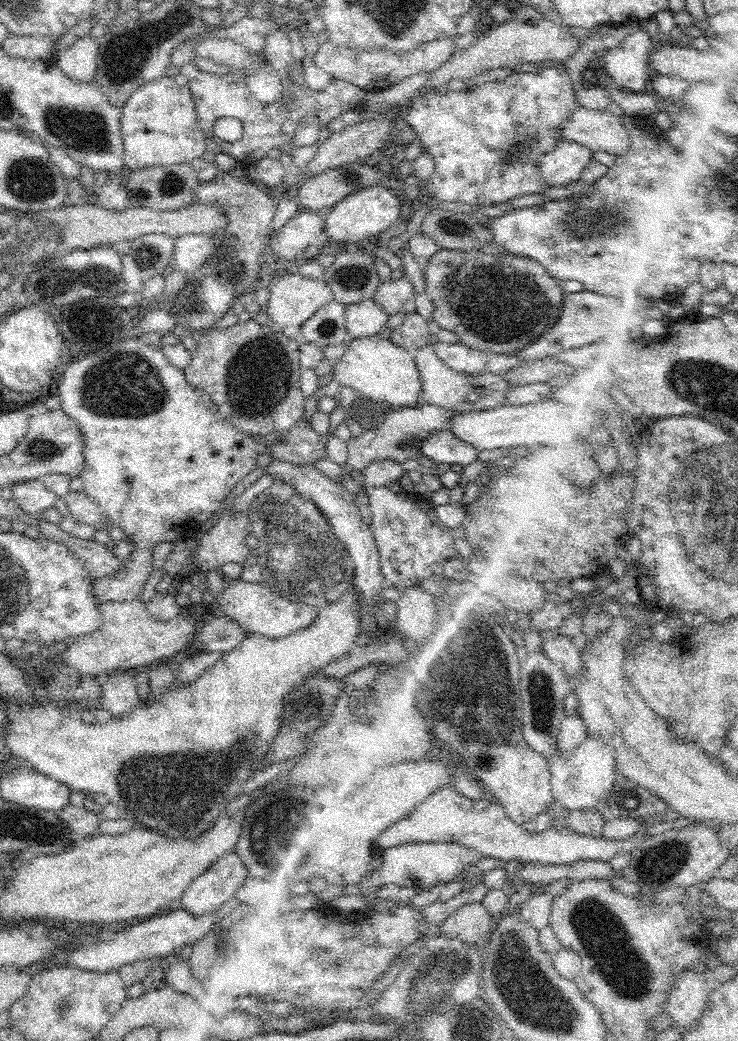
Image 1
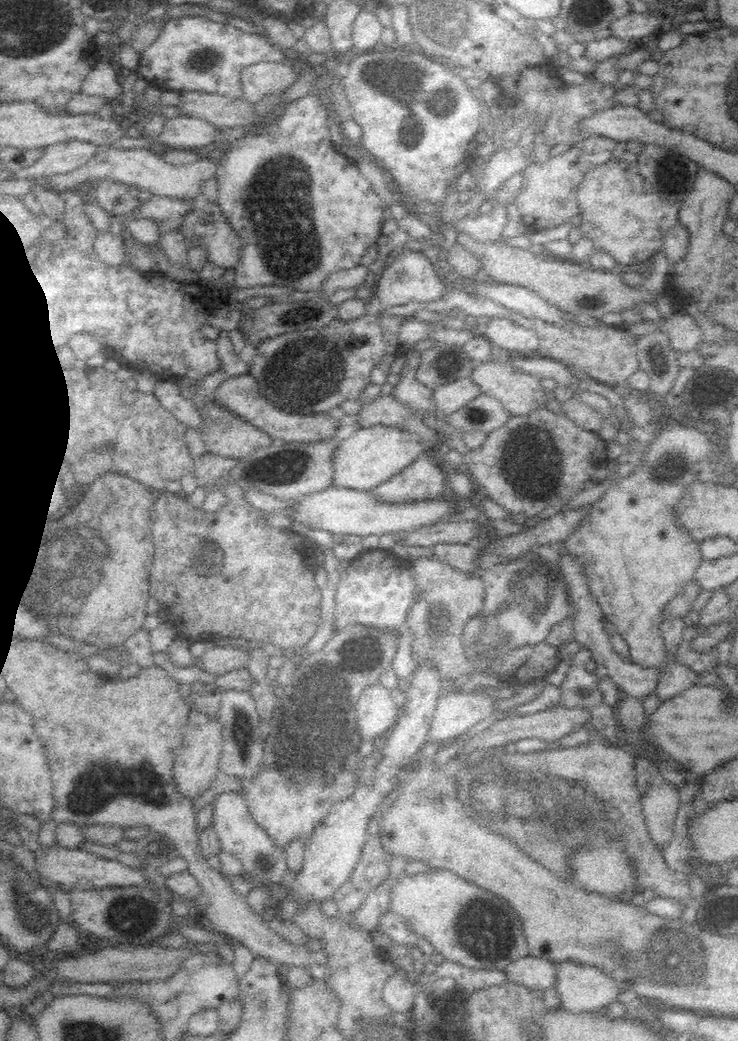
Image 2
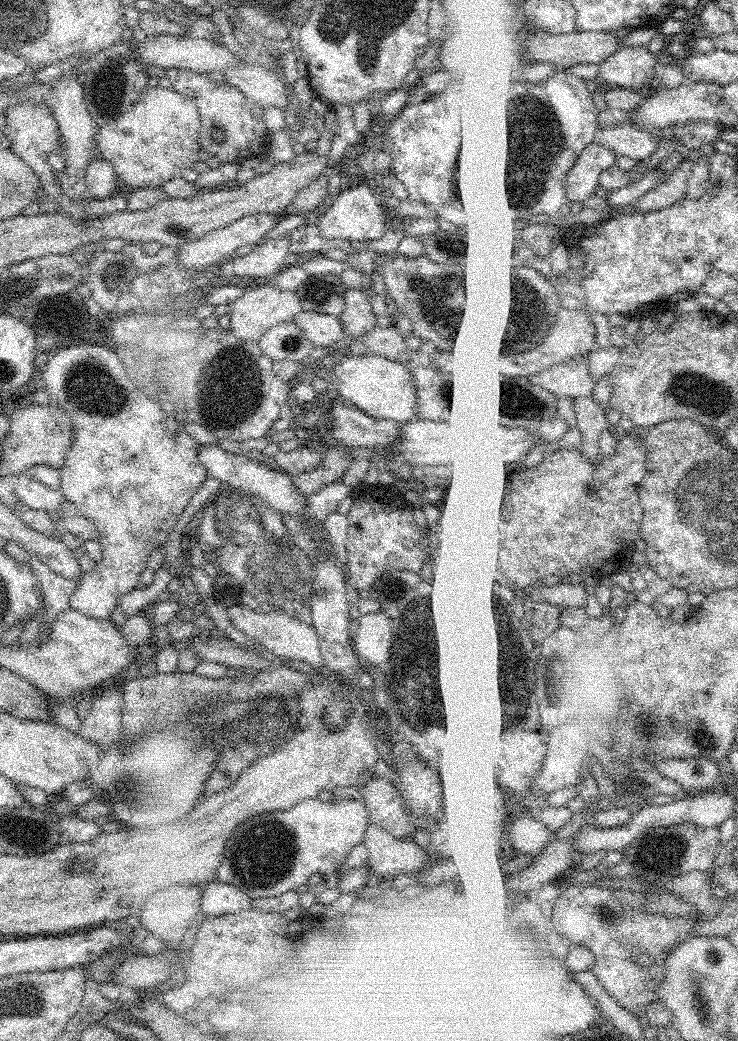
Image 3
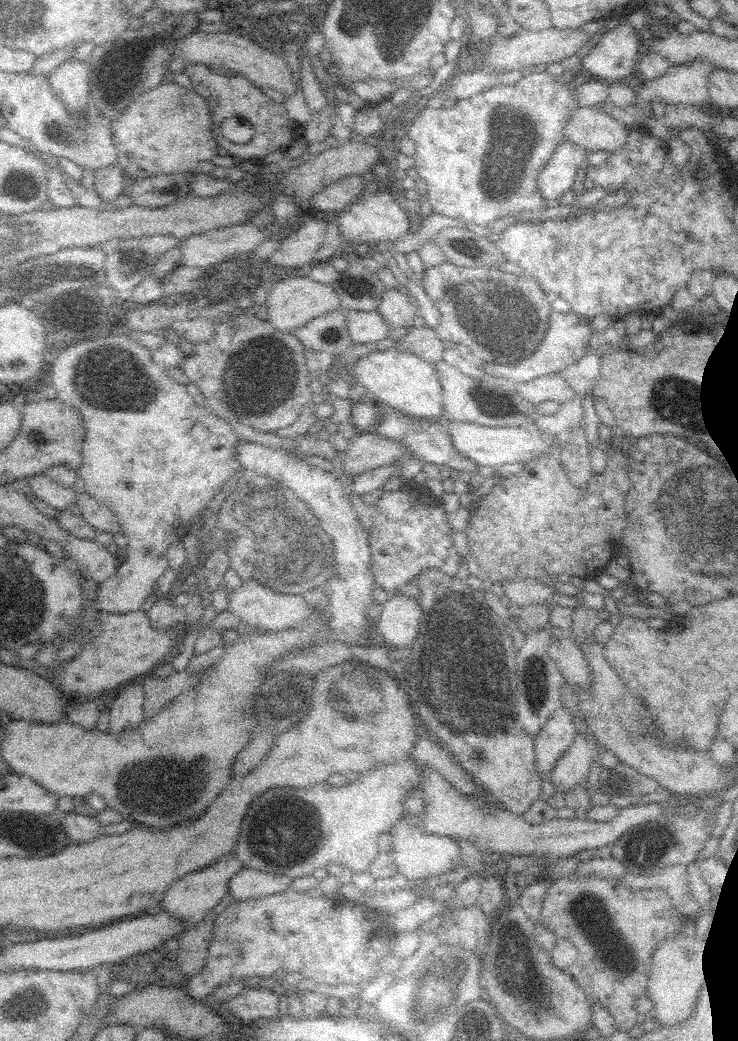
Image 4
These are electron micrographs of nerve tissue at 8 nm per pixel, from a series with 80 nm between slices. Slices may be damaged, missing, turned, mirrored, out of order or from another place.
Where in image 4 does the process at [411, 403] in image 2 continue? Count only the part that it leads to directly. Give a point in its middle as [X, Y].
[397, 309]

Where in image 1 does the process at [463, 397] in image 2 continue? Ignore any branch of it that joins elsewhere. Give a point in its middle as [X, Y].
[366, 318]

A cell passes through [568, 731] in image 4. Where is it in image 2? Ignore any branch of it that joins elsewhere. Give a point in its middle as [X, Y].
[262, 863]

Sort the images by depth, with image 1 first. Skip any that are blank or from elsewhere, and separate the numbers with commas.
1, 4, 3, 2

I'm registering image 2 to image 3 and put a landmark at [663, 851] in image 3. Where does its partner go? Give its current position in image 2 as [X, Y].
[120, 910]

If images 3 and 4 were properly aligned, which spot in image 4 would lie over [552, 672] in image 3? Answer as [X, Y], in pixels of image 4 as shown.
[533, 671]

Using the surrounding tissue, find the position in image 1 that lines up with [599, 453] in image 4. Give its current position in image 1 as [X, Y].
[603, 442]

